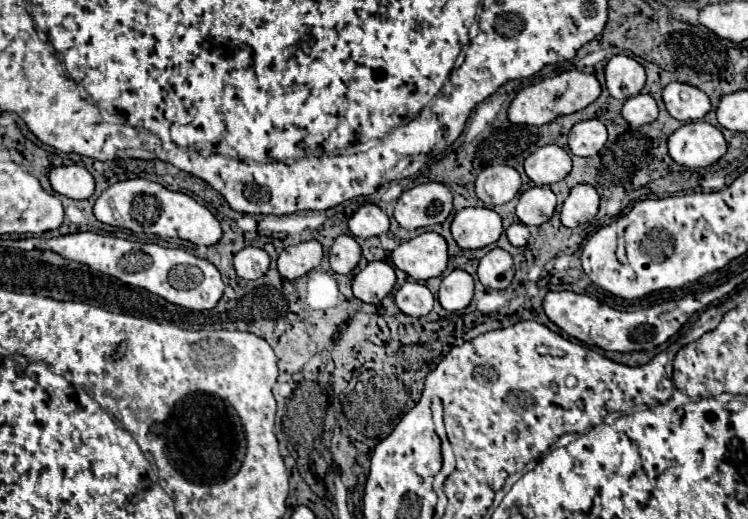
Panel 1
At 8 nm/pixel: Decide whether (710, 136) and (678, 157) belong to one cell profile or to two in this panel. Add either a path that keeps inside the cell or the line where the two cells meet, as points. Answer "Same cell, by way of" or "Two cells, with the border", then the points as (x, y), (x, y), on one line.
Same cell, by way of (695, 149)

